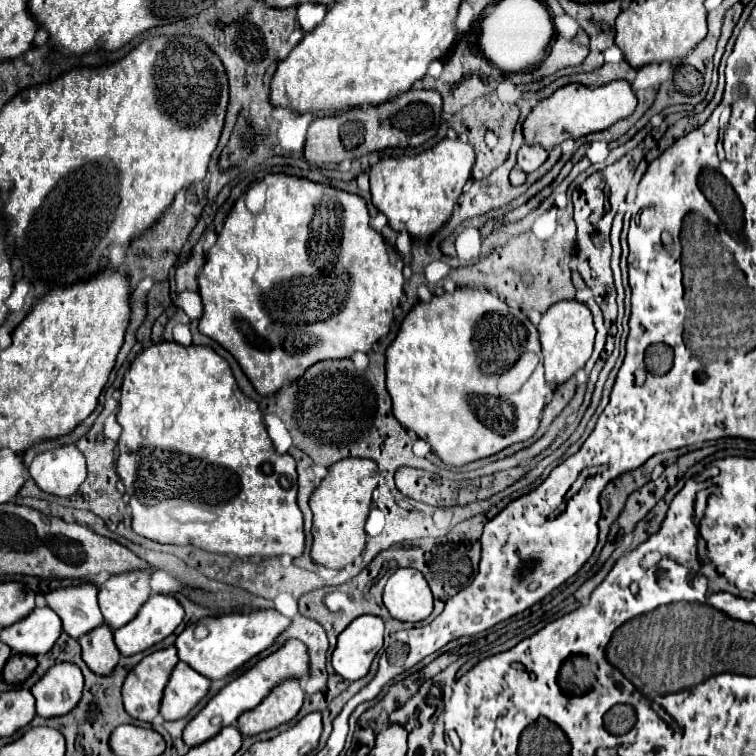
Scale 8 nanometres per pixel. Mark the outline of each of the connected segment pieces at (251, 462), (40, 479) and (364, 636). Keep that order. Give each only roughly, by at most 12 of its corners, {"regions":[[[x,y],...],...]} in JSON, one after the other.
{"regions":[[[210,346],[120,396],[132,528],[304,552],[296,462]],[[74,444],[40,452],[28,472],[44,492],[72,496],[86,480]],[[380,616],[354,618],[338,636],[332,668],[366,676],[382,642]]]}

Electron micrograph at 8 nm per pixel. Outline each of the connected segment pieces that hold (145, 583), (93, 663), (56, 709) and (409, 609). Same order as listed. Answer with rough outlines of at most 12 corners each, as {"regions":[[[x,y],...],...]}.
{"regions":[[[150,572],[110,576],[98,592],[116,630],[150,596]],[[106,624],[80,636],[82,658],[96,674],[120,660]],[[58,662],[32,686],[42,718],[68,714],[84,676]],[[414,568],[386,582],[384,606],[402,622],[432,612],[432,592]]]}

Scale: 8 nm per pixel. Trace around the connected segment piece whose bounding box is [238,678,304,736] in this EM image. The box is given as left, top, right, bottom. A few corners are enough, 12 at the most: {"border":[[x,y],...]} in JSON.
{"border":[[286,678],[238,718],[238,730],[254,736],[292,720],[304,692]]}

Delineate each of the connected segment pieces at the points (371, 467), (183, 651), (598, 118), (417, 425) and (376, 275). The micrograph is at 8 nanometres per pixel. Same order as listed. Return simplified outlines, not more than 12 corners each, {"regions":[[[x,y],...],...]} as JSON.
{"regions":[[[372,460],[328,468],[310,498],[312,560],[340,570],[366,546]],[[274,608],[206,616],[176,638],[208,680],[234,672],[290,624]],[[626,80],[568,84],[524,120],[526,144],[552,150],[634,112]],[[492,292],[408,312],[394,416],[446,466],[524,442],[552,392],[498,380],[538,330]],[[268,174],[198,278],[262,396],[388,334],[362,196]]]}

